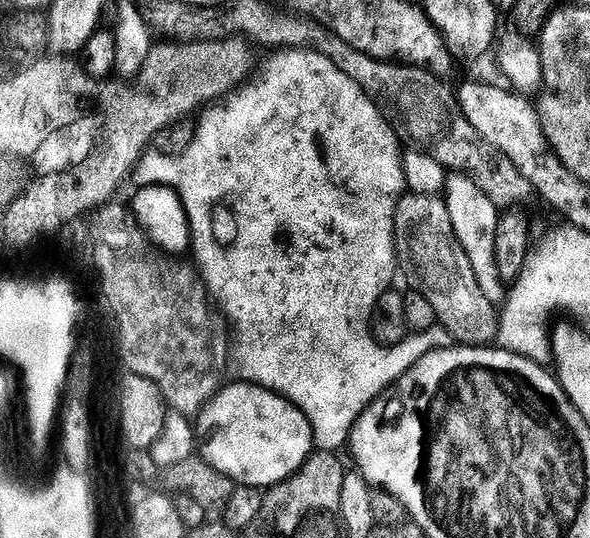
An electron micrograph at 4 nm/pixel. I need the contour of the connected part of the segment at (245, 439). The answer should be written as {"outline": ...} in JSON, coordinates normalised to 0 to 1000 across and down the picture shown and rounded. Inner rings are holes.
{"outline":[[[431,710],[395,712],[361,740],[351,758],[354,771],[354,842],[356,866],[410,900],[424,898],[429,905],[459,905],[490,892],[525,857],[534,838],[534,794],[522,771],[502,749],[471,734]]]}

